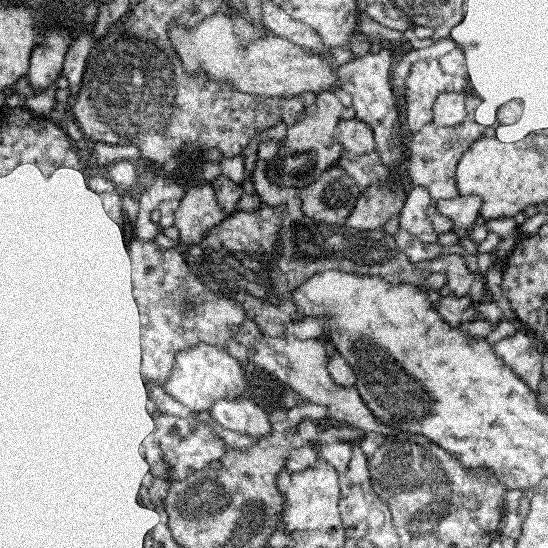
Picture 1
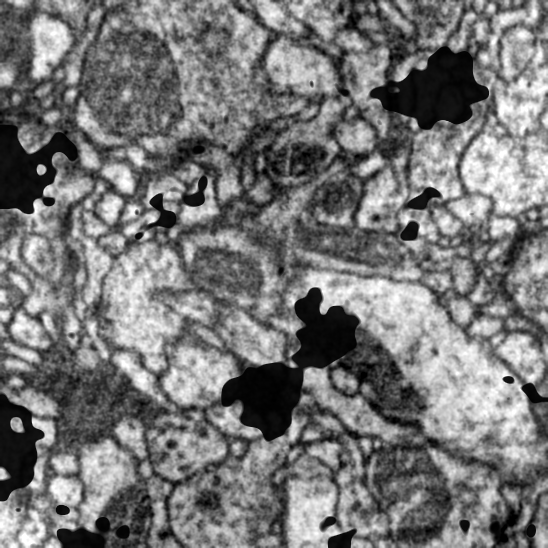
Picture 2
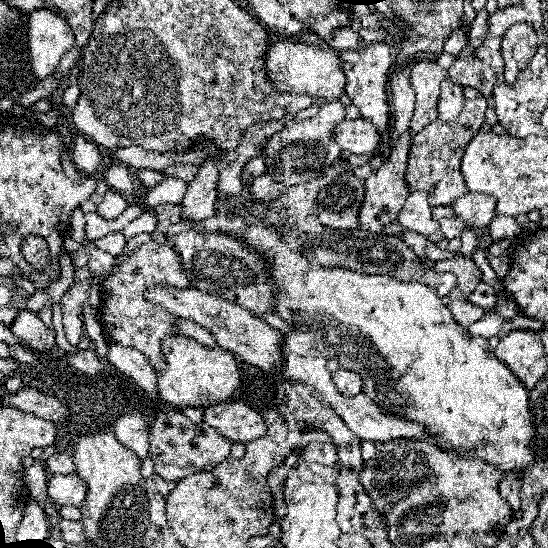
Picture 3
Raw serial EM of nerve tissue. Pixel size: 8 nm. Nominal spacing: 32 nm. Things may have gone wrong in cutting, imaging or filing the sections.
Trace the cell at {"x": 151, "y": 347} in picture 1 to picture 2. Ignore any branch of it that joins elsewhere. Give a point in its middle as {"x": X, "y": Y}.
{"x": 130, "y": 317}

